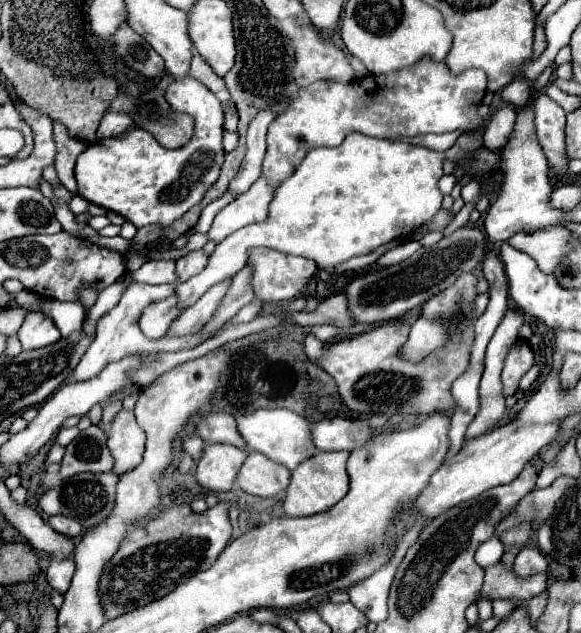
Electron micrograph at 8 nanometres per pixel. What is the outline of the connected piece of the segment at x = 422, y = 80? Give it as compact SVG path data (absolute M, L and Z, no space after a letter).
M422 58L418 64L390 72L390 74L368 74L362 80L352 80L348 84L332 82L332 80L318 80L306 88L300 88L296 98L290 100L286 110L274 118L268 128L266 136L266 156L262 162L262 176L268 180L272 188L278 188L286 178L294 174L298 164L302 162L304 154L318 146L338 146L344 136L350 132L362 132L366 136L382 138L382 140L398 140L398 138L412 138L422 134L442 134L454 130L476 130L480 126L480 118L476 110L486 92L486 74L482 70L466 70L462 74L452 74L444 62L436 62L430 58Z

